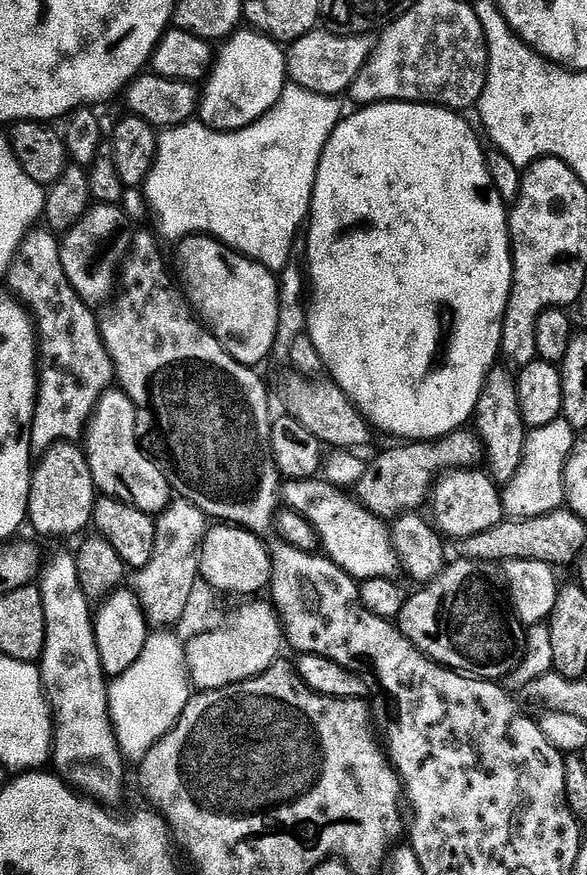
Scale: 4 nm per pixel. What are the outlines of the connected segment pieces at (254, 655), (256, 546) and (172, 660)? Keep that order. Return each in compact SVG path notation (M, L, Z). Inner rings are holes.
M271 603L252 604L249 608L244 608L237 614L232 628L226 629L224 633L220 633L220 630L213 630L207 635L197 637L191 645L191 655L192 652L196 655L196 668L194 664L195 683L200 685L206 683L207 680L217 680L218 683L224 684L229 680L230 683L239 685L254 676L261 676L267 668L271 668L281 659L280 647L285 647L285 644L284 626L275 607Z
M225 523L209 527L198 548L198 557L199 575L217 593L237 592L240 596L252 596L271 585L271 558L267 546L245 528Z
M166 630L157 631L149 635L138 660L121 676L111 681L108 690L108 710L112 714L112 722L116 729L116 741L120 743L121 753L125 757L133 756L133 761L136 762L143 760L145 754L176 725L185 706L193 699L194 684L190 679L189 665L188 668L184 665L184 652L186 656L185 645L175 635Z

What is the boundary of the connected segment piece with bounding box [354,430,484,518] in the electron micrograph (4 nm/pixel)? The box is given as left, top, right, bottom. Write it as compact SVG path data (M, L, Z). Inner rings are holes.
M468 431L453 432L435 442L408 442L400 446L404 448L392 448L389 452L382 453L376 461L367 465L361 480L354 487L359 503L378 517L395 518L408 512L404 504L412 506L412 500L416 500L416 496L422 496L427 501L429 495L424 493L425 486L432 488L441 474L449 470L468 470L479 465L476 463L484 452L480 445L481 437L475 431Z

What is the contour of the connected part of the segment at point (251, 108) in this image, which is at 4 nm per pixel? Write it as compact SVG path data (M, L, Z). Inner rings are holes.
M242 28L234 32L220 47L222 48L220 52L217 51L213 66L203 85L204 92L202 88L200 102L203 107L199 109L198 118L201 123L216 132L233 132L240 128L247 128L280 101L282 90L288 83L287 55L285 49L271 36L250 28Z

